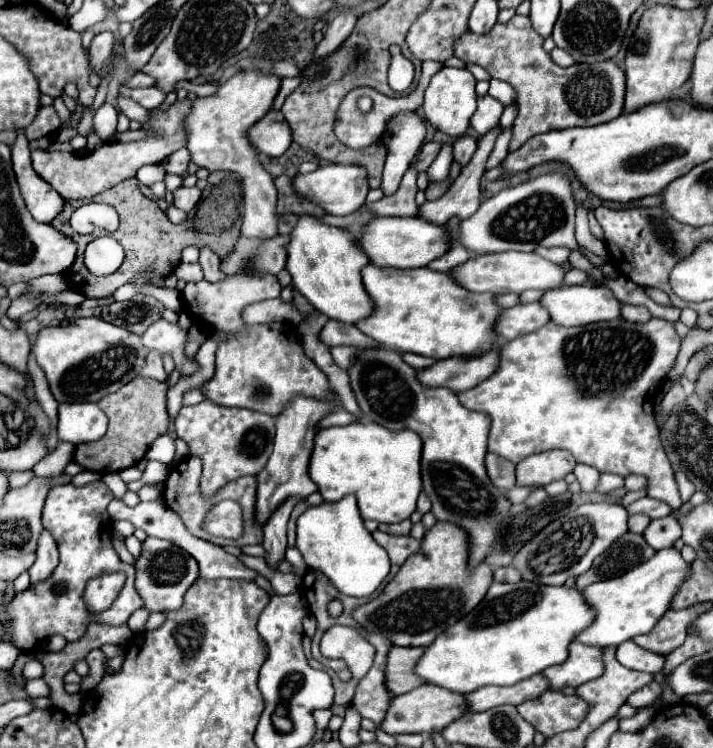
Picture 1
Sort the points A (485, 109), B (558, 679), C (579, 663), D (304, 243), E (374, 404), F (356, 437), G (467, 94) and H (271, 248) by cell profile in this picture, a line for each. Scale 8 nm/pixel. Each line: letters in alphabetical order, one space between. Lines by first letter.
A
B C
D
E
F
G
H

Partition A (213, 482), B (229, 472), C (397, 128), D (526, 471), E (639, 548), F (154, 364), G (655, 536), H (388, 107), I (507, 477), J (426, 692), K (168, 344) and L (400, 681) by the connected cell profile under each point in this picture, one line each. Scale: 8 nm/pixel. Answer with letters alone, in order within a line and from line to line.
A B
C
D
E
F
G
H
I
J
K
L

